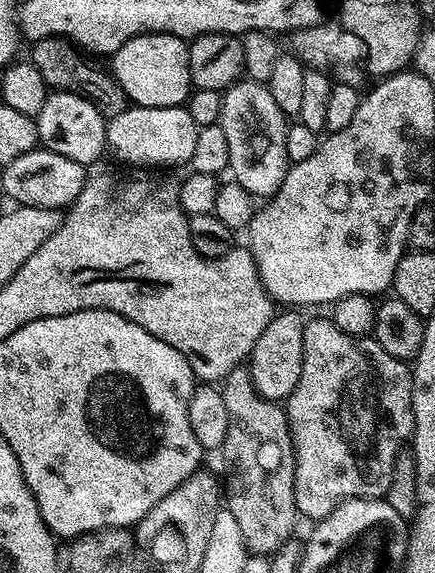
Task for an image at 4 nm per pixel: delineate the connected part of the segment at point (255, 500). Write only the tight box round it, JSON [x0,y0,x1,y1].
[220,365,300,556]

